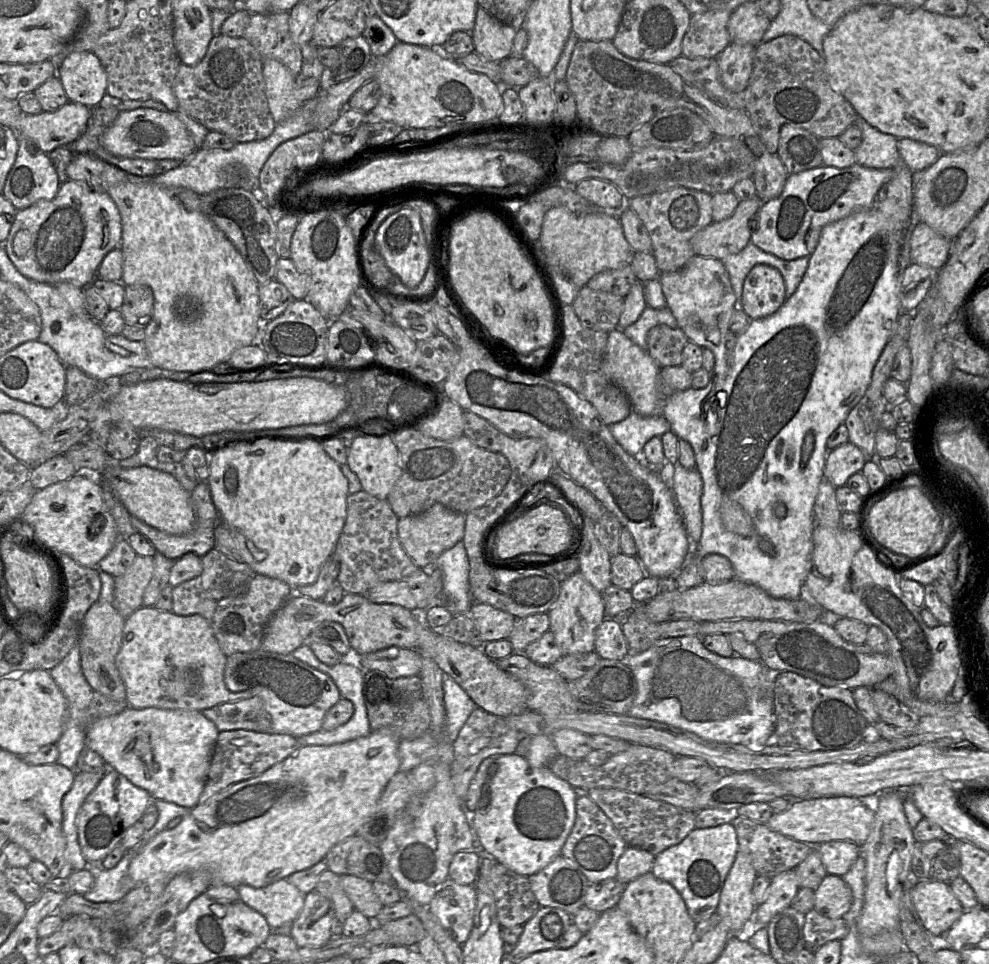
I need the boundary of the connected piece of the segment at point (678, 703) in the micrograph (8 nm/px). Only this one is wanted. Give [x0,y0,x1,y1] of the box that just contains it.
[621,635,775,751]

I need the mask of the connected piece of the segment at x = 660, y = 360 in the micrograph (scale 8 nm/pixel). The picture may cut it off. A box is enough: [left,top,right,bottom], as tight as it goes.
[646,324,688,368]

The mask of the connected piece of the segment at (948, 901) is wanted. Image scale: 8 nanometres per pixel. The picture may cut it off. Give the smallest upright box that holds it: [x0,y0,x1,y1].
[910,880,965,938]

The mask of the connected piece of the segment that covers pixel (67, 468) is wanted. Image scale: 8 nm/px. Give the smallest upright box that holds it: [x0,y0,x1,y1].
[29,455,78,490]

